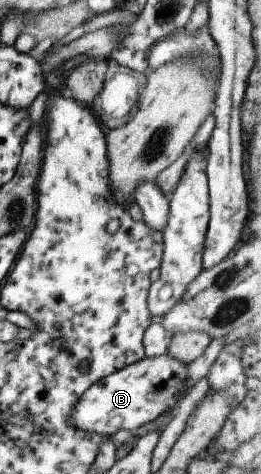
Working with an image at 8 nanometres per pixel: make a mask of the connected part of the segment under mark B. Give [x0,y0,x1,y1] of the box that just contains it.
[72,353,187,436]

